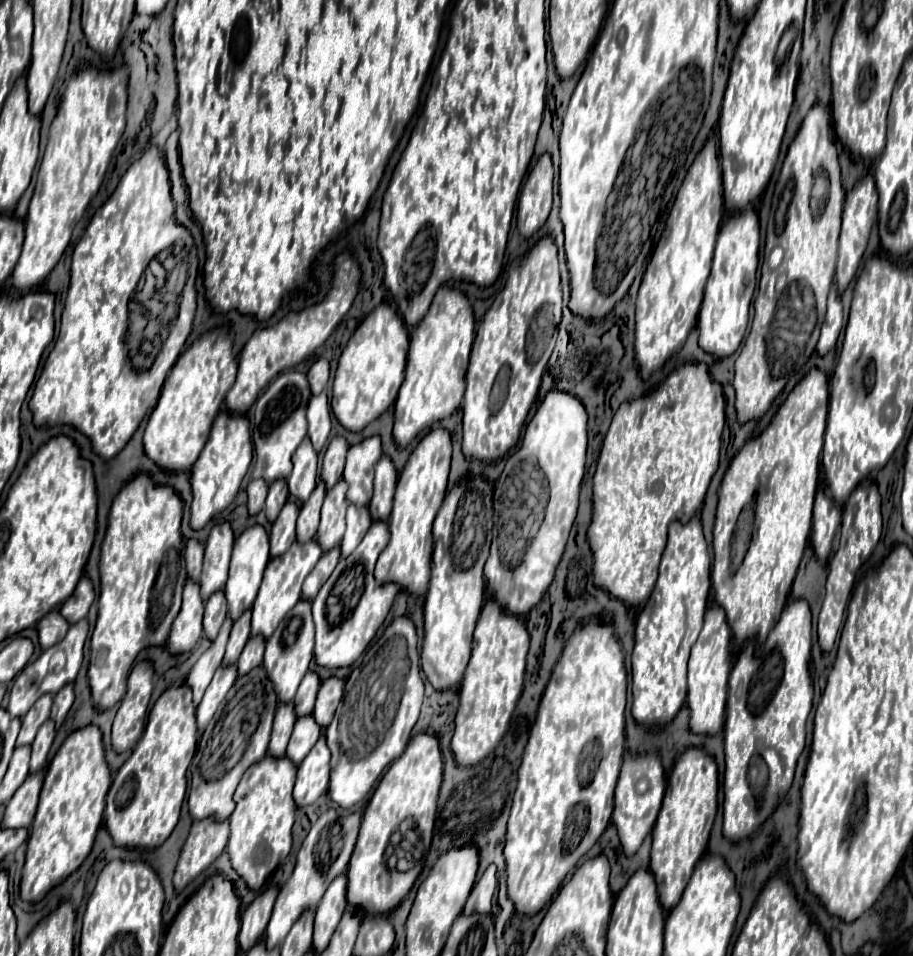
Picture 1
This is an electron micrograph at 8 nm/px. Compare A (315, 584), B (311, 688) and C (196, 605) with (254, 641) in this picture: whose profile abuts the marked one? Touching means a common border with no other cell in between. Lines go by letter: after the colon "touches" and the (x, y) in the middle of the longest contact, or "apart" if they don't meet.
A: apart
B: apart
C: apart

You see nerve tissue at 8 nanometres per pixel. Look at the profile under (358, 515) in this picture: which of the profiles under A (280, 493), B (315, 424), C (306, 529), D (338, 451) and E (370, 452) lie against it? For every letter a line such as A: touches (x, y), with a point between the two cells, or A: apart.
A: apart
B: apart
C: apart
D: apart
E: touches (358, 505)

